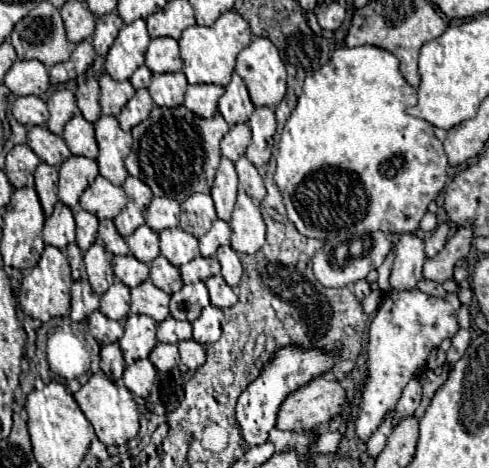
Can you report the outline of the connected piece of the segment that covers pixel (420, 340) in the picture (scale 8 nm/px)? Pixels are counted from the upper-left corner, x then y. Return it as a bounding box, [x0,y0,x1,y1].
[355,289,461,443]

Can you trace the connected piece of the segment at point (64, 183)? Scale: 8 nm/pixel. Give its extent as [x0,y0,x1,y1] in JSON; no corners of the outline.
[59,155,99,209]

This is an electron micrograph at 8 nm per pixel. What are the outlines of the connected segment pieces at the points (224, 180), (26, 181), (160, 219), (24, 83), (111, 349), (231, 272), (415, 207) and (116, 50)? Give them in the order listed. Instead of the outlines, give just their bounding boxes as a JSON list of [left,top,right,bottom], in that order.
[[211,157,237,221],[5,145,39,187],[145,197,179,231],[5,61,49,95],[100,343,125,381],[217,245,243,287],[275,45,449,241],[105,19,151,81]]

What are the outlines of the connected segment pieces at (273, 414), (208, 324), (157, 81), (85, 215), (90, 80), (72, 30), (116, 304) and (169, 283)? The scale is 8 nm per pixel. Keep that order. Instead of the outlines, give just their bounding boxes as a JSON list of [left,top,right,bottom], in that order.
[[237,345,335,447],[193,305,221,345],[149,73,187,107],[75,209,99,251],[75,75,101,123],[61,1,95,43],[99,281,129,321],[149,255,183,293]]

